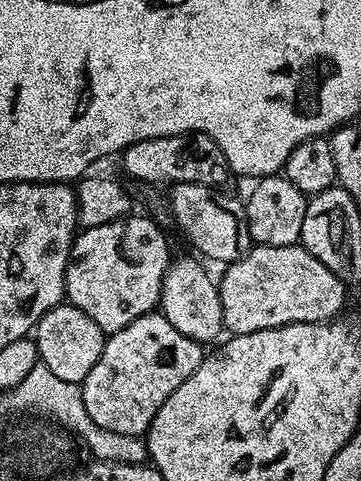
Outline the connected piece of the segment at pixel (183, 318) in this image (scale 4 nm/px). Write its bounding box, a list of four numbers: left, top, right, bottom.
[159,255,225,342]

